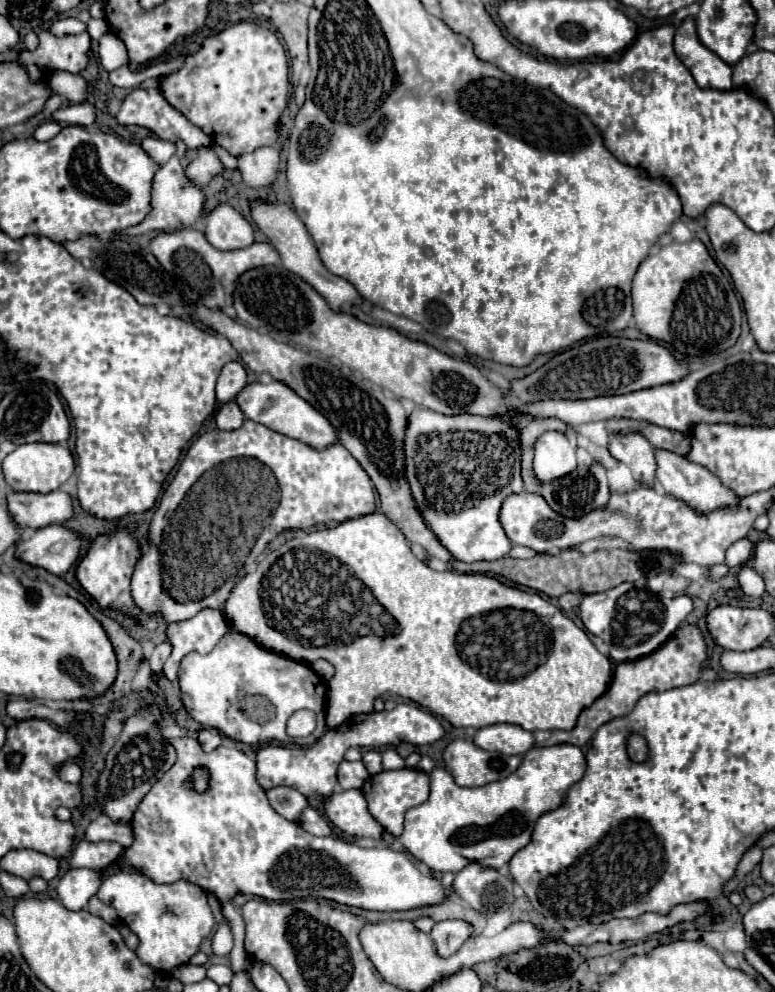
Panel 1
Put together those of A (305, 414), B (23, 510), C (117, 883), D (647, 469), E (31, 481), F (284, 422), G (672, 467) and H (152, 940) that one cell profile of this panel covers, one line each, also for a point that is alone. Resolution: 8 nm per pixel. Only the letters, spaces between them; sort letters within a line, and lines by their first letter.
A F
B
C H
D
E
G

